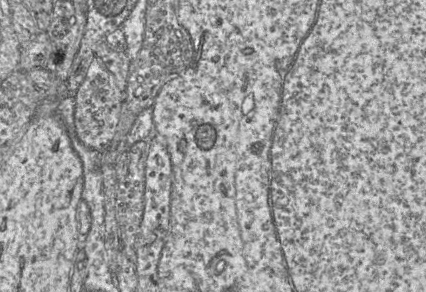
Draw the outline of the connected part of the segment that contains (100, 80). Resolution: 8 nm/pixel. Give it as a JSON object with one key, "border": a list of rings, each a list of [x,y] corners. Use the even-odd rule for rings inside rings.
{"border":[[[99,57],[93,59],[75,96],[74,124],[78,138],[85,146],[103,151],[112,142],[116,132],[122,106],[122,93],[117,88],[112,73]]]}

